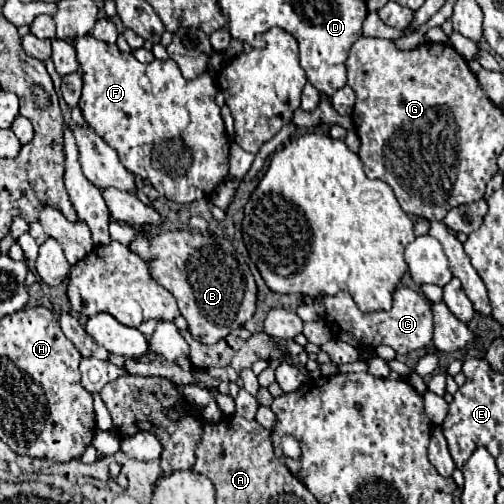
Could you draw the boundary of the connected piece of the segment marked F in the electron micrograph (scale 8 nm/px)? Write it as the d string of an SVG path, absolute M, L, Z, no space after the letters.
M92 34L74 38L84 88L78 106L82 108L84 120L96 130L116 152L126 170L152 184L164 198L190 204L210 196L228 176L230 142L220 116L220 108L214 102L216 86L210 72L202 72L194 80L186 80L174 60L154 60L150 64L138 62L132 54L124 54L118 46L108 46L96 40Z

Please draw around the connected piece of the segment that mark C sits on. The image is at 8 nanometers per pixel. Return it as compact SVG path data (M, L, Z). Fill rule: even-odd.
M398 286L392 292L394 306L390 312L362 312L356 302L348 294L338 294L338 296L304 296L304 304L314 304L320 302L326 312L326 324L332 330L334 338L358 348L358 350L368 350L368 348L378 348L380 344L386 344L394 348L398 354L410 354L420 348L426 348L432 344L432 334L434 334L434 322L432 322L432 300L428 300L424 294Z

